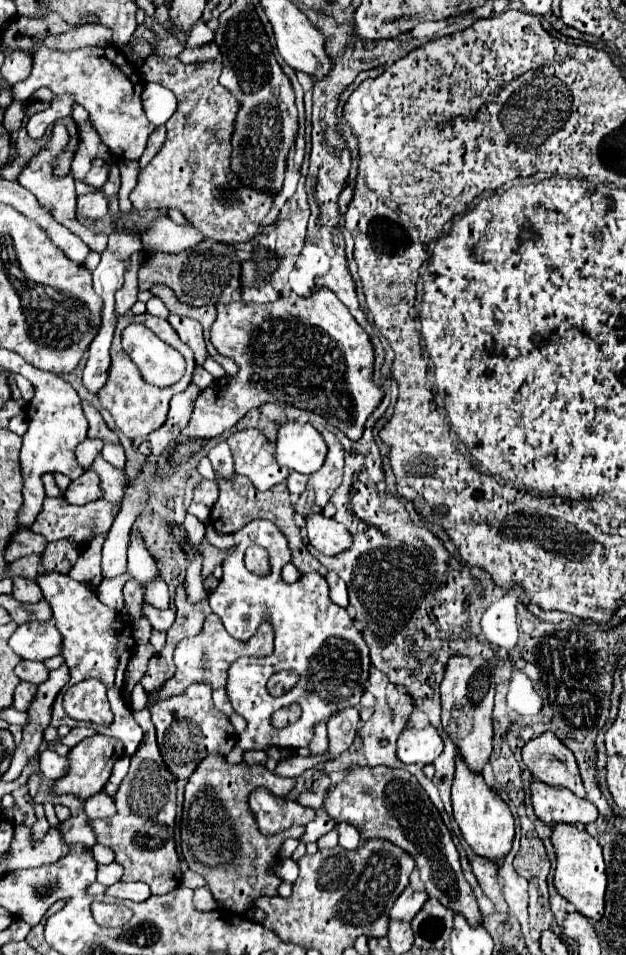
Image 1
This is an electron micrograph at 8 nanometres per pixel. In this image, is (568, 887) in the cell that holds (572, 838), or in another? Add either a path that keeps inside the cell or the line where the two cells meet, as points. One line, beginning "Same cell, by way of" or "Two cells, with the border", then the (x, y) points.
Same cell, by way of (569, 863)

